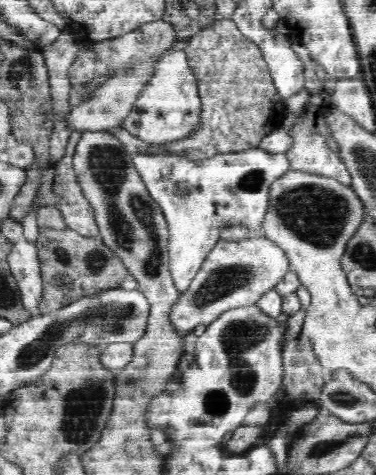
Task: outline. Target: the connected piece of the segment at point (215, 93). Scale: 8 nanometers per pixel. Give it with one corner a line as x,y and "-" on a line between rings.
232,19
215,20
208,27
201,28
196,36
189,40
187,46
190,67
198,78
198,87
202,100
202,127
186,139
160,144
161,149
185,155
190,159
204,159
208,155
222,152
244,151
258,148
258,143
264,135
278,129
285,116
283,99
278,96
272,83
272,76
268,71
266,60
261,55
260,49
249,41
239,30

